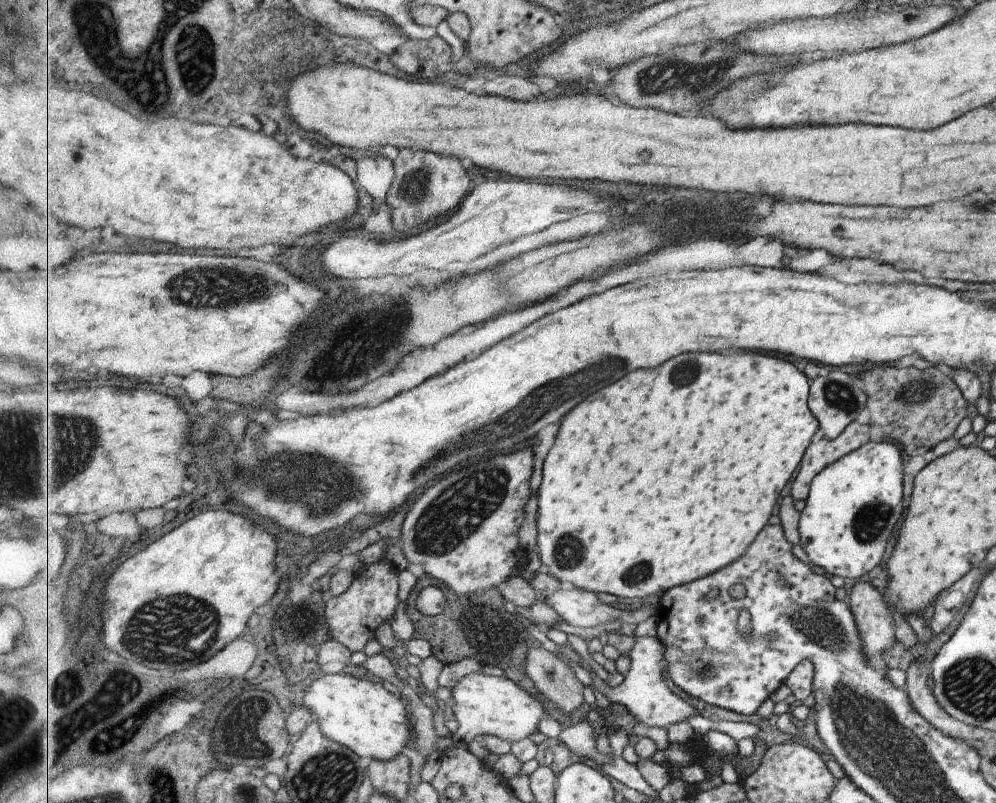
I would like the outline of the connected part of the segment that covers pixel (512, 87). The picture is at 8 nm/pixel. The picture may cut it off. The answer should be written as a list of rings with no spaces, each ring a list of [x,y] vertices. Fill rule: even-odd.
[[[512,72],[499,74],[491,86],[481,87],[486,88],[489,93],[500,94],[511,99],[521,99],[522,101],[538,98],[544,94],[536,82],[532,82],[530,78],[524,78],[524,76],[515,76]]]

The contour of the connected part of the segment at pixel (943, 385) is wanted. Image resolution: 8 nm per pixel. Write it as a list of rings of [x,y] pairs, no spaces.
[[[868,366],[859,376],[869,393],[868,410],[871,422],[880,424],[887,440],[896,442],[906,456],[924,455],[938,442],[953,436],[956,427],[967,416],[969,402],[954,379],[938,370],[920,370],[910,366],[904,370],[892,370],[890,366]]]

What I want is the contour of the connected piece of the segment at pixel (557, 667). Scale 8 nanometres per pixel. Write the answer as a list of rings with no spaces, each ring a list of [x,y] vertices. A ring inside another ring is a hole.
[[[543,646],[529,656],[529,676],[561,711],[572,714],[584,704],[584,684],[566,659]]]

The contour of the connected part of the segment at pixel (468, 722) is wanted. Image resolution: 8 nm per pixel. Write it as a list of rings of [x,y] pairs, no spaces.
[[[481,672],[469,674],[454,687],[453,697],[456,702],[454,713],[460,723],[460,730],[455,732],[454,738],[467,743],[475,740],[476,736],[491,734],[512,744],[528,739],[538,730],[540,722],[548,718],[546,708],[538,698],[505,676],[486,676]]]

